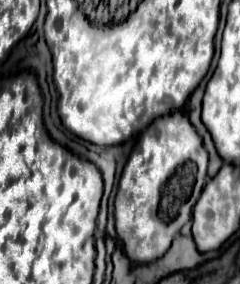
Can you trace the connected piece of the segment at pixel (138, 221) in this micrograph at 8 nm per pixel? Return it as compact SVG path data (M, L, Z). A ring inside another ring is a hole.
M174 111L170 115L162 115L140 133L138 149L128 157L114 201L116 233L122 239L124 253L130 261L150 263L168 251L174 235L178 235L182 225L191 221L192 209L208 180L207 169L208 151L186 113Z

